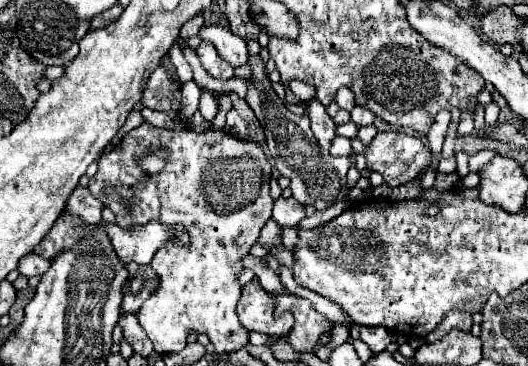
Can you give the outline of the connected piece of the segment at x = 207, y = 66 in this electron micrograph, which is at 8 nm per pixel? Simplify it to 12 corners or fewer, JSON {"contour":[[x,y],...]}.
{"contour":[[200,42],[196,54],[204,70],[230,80],[234,68],[210,42]]}

